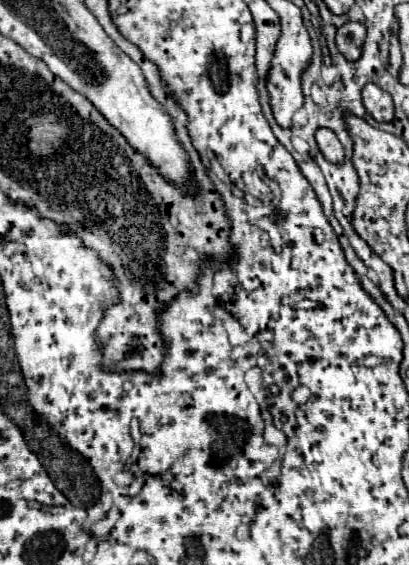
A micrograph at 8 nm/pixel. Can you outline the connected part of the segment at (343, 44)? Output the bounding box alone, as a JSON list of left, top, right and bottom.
[337,22,365,62]

